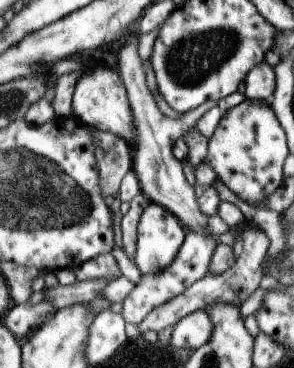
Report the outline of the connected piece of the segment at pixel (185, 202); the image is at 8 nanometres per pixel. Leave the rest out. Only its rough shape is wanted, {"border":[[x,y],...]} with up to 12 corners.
{"border":[[131,35],[117,66],[135,131],[132,171],[149,202],[210,236],[173,141],[215,104],[163,116]]}

